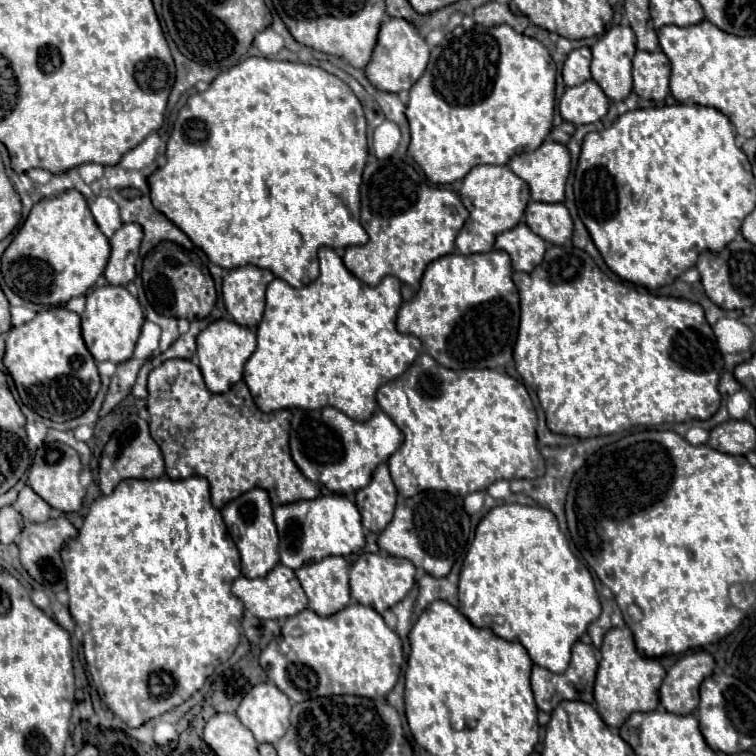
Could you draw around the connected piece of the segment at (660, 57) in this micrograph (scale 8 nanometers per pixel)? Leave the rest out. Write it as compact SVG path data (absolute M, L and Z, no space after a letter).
M638 50L634 60L634 92L646 100L662 102L668 96L670 80L670 60L662 50L644 52Z

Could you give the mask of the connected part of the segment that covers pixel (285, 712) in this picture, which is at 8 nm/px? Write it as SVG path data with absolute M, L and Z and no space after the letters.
M272 682L256 684L240 702L236 716L264 744L278 742L290 726L290 698Z

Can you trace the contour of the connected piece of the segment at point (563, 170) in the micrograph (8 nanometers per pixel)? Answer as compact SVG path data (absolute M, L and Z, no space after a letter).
M546 140L538 150L514 156L508 166L528 182L532 200L564 202L564 188L570 174L570 152L564 144Z

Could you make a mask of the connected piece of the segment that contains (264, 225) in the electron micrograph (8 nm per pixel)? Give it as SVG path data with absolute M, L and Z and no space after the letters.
M246 58L240 64L232 66L230 70L222 72L206 92L198 92L188 98L188 108L182 108L176 122L174 132L168 140L166 148L166 166L156 170L150 182L150 196L154 208L162 212L168 220L172 220L204 254L210 258L212 264L232 270L238 266L254 264L258 268L270 270L276 278L286 280L294 288L304 288L318 278L318 248L348 248L360 246L368 242L368 234L360 224L360 184L362 184L362 170L368 158L366 146L366 118L360 100L354 96L350 86L340 80L338 76L310 64L302 62L282 62L282 60L268 60L268 58Z

